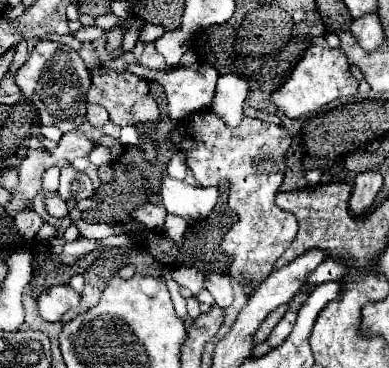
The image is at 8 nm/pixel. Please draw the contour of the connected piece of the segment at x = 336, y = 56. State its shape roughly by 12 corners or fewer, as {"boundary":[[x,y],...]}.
{"boundary":[[310,46],[270,100],[302,118],[359,81],[342,48]]}

